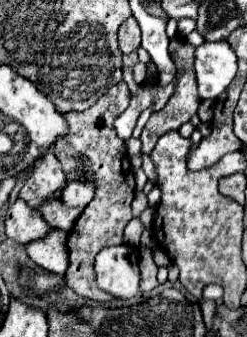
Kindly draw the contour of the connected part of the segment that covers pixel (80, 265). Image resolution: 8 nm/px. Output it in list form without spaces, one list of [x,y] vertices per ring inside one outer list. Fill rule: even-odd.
[[[126,83],[112,85],[90,109],[82,113],[64,115],[70,127],[70,133],[54,145],[54,155],[58,157],[68,179],[82,177],[84,181],[96,181],[96,195],[68,233],[68,249],[70,249],[70,267],[66,271],[68,287],[80,297],[92,301],[112,301],[110,293],[104,293],[96,287],[94,275],[94,257],[100,249],[110,245],[122,245],[122,233],[126,223],[132,219],[130,203],[134,199],[134,171],[130,169],[130,161],[126,155],[124,141],[116,135],[114,119],[128,107],[130,91]]]

